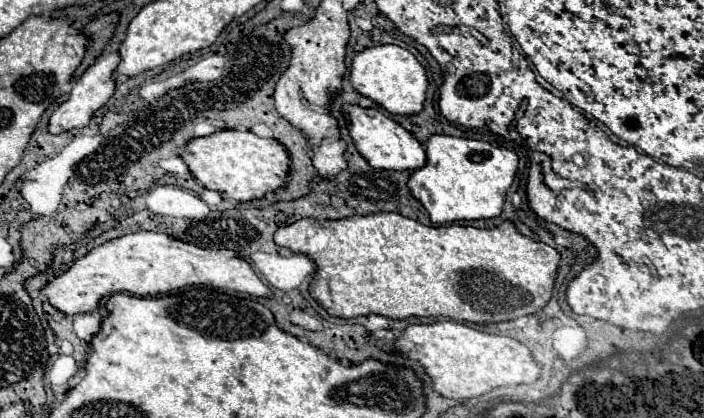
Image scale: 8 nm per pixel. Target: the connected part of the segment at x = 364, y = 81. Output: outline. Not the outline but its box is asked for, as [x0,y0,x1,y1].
[351,44,427,114]

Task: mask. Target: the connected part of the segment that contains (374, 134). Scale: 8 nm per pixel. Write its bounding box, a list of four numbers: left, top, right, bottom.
[341,104,427,170]

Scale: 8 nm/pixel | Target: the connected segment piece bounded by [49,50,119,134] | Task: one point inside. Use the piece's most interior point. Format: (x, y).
(96, 85)

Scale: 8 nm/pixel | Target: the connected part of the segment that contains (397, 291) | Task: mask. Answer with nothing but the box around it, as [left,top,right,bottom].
[275,212,559,322]

